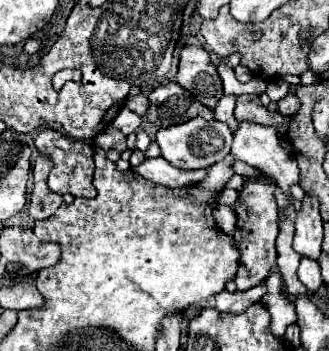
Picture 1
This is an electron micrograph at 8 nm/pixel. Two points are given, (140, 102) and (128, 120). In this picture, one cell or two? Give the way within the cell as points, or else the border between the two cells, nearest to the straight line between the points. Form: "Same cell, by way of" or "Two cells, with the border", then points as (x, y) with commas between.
Two cells, with the border (125, 104), (131, 111), (134, 111), (137, 115), (140, 115), (143, 118)

